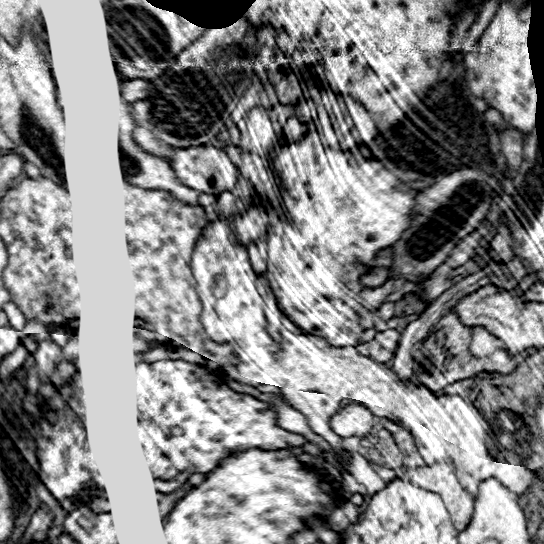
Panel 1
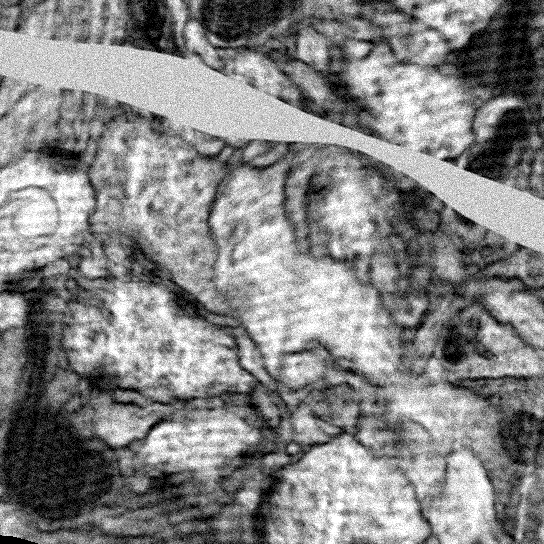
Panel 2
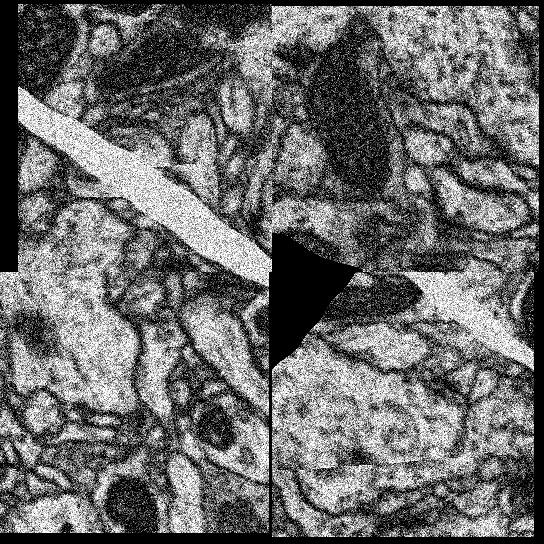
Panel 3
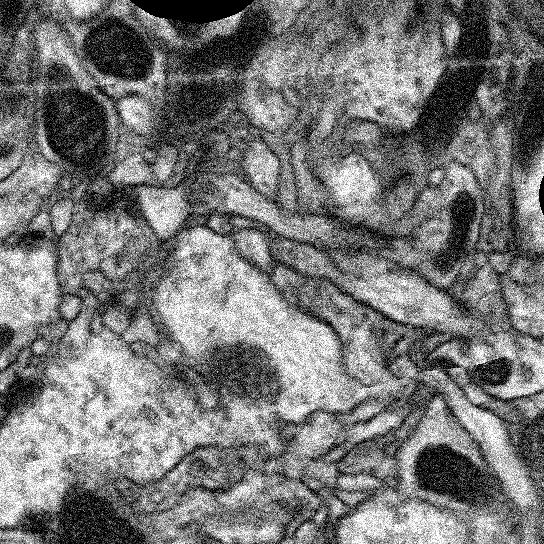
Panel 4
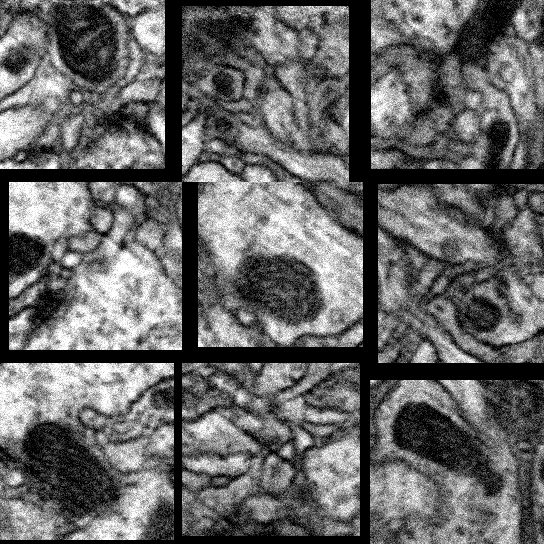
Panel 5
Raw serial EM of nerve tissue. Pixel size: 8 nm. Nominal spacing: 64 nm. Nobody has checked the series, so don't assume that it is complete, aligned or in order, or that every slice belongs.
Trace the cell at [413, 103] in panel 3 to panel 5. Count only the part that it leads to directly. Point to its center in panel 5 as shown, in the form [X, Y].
[189, 397]

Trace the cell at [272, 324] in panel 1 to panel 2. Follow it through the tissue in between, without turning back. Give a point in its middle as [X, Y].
[297, 206]

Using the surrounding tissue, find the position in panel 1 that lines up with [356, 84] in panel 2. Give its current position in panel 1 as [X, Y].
[289, 173]

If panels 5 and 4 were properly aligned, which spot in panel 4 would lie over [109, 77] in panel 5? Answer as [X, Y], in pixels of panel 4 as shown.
[97, 161]

